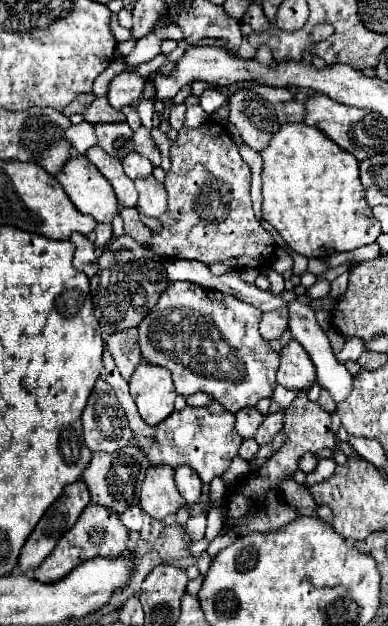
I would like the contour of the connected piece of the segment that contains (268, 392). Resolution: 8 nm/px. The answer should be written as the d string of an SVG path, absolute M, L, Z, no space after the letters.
M176 281L138 325L142 359L166 367L174 377L176 393L184 397L204 391L232 413L254 407L258 399L272 397L280 357L260 335L260 319L260 309L232 295Z

